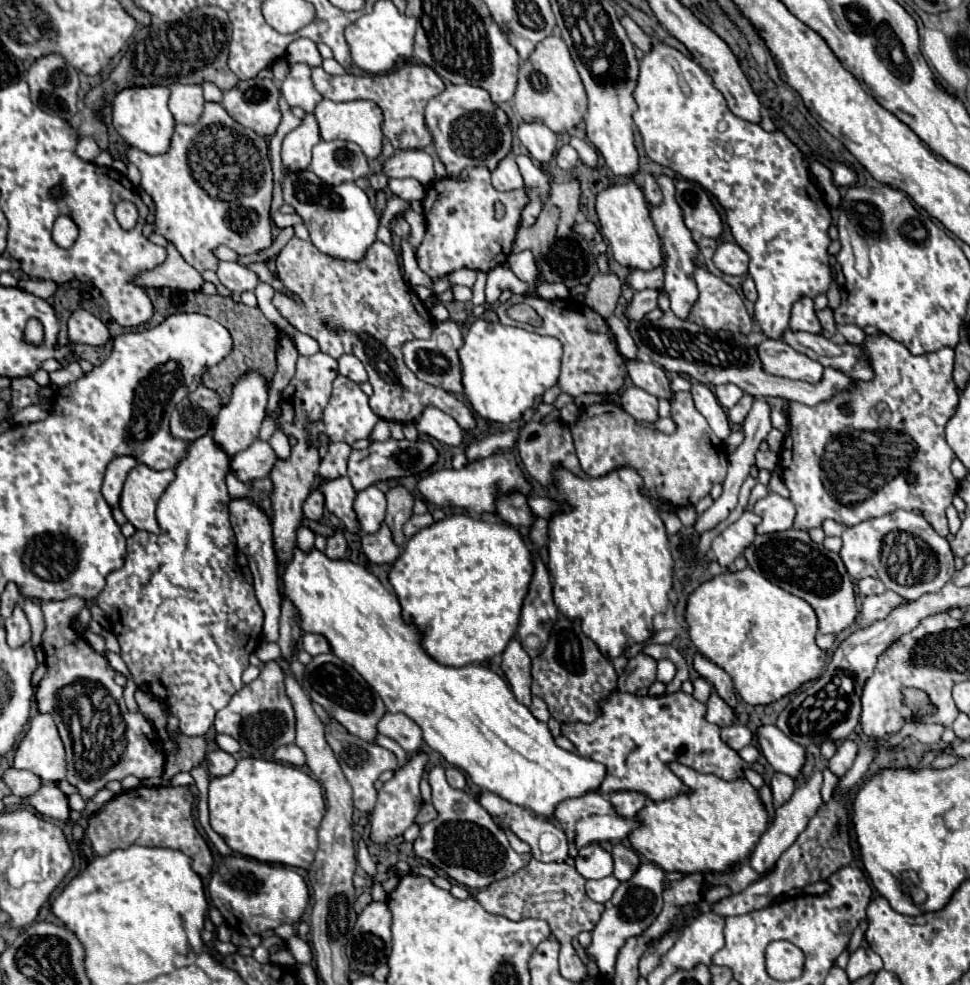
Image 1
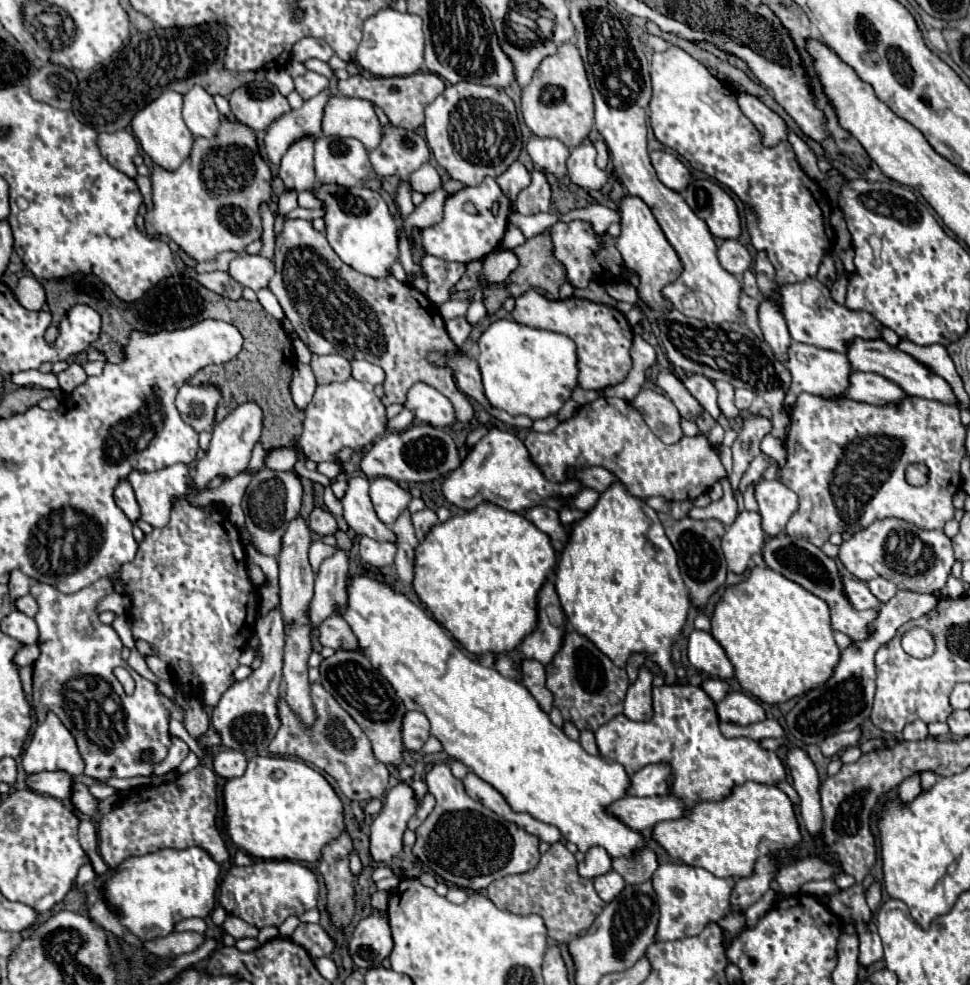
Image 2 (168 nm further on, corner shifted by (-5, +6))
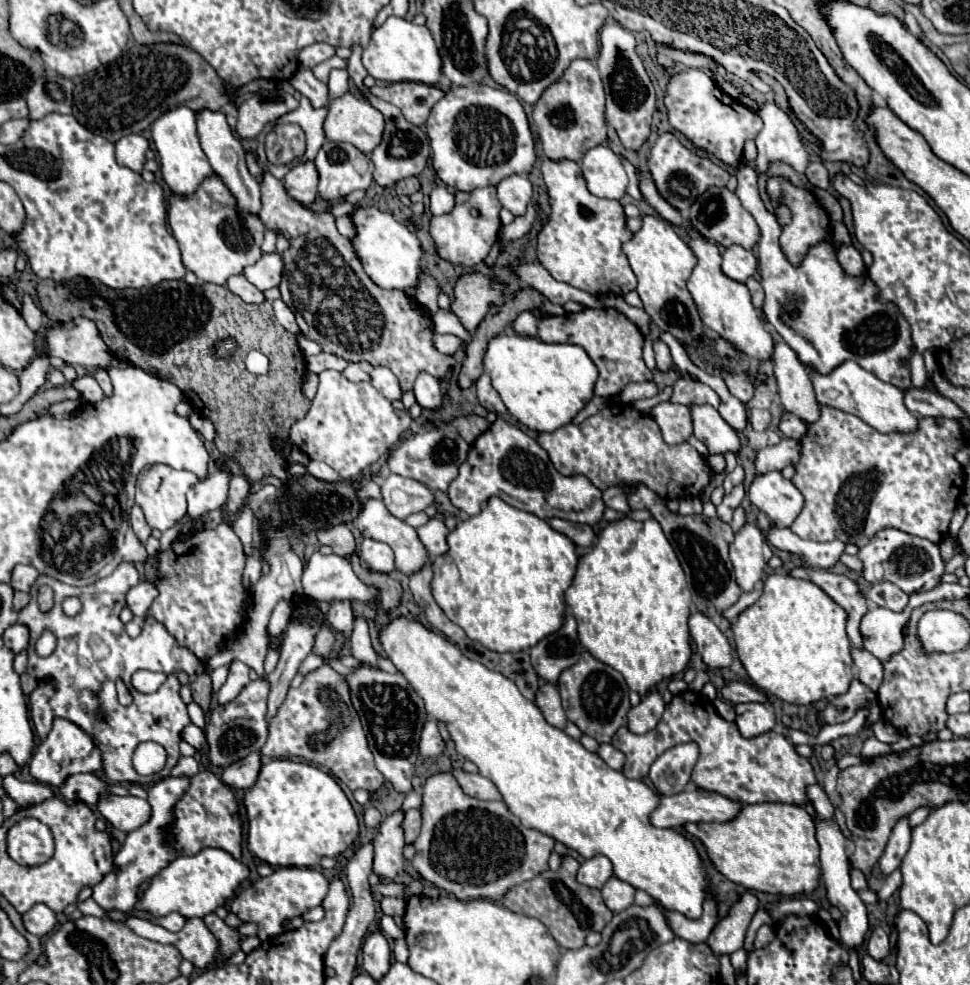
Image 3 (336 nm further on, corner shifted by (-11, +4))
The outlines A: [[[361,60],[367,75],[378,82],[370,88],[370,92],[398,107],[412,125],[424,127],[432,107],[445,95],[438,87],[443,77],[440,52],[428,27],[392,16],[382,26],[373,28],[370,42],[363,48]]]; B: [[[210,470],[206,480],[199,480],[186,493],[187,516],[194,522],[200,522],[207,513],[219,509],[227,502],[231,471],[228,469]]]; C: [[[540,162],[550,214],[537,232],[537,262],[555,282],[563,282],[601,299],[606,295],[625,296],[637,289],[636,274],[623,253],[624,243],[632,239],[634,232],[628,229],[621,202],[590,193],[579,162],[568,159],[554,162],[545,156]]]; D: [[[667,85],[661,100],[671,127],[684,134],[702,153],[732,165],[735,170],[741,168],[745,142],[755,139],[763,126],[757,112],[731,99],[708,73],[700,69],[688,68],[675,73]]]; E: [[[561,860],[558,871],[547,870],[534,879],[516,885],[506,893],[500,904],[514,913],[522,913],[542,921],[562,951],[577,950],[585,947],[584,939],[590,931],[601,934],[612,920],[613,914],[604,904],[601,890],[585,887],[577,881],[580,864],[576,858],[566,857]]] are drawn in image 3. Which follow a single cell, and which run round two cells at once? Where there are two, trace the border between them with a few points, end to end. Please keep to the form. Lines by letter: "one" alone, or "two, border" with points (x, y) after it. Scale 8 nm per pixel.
A: two, border (378, 83), (410, 80), (437, 86)
B: one
C: one
D: one
E: one

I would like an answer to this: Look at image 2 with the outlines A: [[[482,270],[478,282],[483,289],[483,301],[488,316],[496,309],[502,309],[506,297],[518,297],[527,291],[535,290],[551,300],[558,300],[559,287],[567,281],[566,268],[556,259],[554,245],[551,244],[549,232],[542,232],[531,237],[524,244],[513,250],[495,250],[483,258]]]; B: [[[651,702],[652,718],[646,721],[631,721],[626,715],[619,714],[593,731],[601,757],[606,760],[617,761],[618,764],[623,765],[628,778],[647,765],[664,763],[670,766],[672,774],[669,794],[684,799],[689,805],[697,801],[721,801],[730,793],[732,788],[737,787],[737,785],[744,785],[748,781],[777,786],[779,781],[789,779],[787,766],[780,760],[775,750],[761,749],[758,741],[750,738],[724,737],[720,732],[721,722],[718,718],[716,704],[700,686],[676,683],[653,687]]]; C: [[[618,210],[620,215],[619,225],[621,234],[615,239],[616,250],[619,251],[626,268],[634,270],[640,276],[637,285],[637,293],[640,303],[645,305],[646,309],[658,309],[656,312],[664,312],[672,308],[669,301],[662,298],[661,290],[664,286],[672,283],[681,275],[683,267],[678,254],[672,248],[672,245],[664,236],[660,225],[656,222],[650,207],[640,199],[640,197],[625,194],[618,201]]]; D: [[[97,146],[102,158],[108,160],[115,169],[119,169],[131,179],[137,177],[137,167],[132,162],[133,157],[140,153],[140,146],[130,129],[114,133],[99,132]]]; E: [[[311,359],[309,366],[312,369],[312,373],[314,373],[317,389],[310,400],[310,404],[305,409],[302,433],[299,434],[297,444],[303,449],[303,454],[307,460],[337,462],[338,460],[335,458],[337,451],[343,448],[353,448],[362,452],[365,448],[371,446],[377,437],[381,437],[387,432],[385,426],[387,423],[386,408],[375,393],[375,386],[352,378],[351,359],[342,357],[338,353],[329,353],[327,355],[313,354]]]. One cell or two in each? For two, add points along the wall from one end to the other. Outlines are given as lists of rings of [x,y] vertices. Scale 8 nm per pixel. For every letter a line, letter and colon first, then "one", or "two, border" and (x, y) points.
A: two, border (513, 250), (518, 265), (504, 281), (482, 287)
B: one
C: one
D: one
E: two, border (350, 375), (345, 380), (317, 386)

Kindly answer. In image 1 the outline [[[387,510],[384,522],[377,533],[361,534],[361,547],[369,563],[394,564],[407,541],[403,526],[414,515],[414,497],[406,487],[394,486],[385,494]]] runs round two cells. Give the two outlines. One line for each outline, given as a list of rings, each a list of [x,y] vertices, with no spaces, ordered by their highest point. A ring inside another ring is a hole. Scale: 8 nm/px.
[[[399,485],[390,488],[385,497],[387,510],[384,523],[391,530],[394,543],[402,549],[407,541],[403,532],[403,526],[414,515],[412,510],[415,499],[411,491]]]
[[[382,522],[377,533],[361,534],[361,547],[358,548],[365,554],[369,563],[376,565],[394,564],[402,550],[392,539],[391,530]]]

